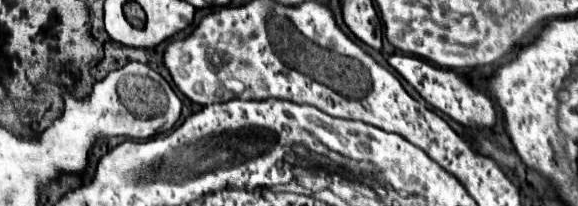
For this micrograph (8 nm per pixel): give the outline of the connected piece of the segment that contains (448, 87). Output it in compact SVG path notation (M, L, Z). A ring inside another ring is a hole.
M393 54L388 58L388 62L406 82L410 82L418 90L418 94L430 106L434 106L436 110L448 114L452 120L456 120L456 122L460 122L464 126L488 126L488 128L492 128L496 124L496 110L494 110L490 98L484 92L472 88L456 72L436 68L436 66L424 62L424 60L418 60L416 56L406 56L406 54Z

